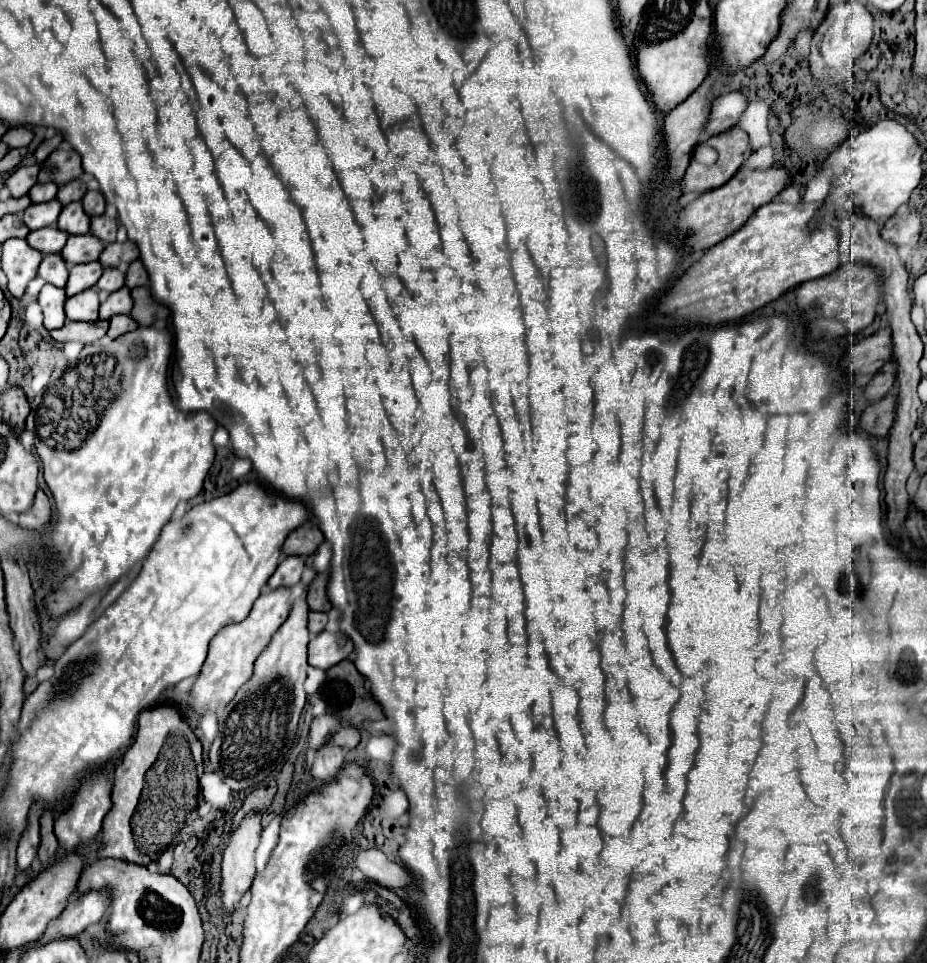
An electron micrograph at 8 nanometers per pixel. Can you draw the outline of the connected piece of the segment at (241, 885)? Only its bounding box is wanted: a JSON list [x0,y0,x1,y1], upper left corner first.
[222,812,262,912]

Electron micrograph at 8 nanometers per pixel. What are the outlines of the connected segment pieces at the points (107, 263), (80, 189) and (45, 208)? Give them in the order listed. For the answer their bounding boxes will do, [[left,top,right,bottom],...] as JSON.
[[100,242,129,268],[58,178,86,204],[24,200,62,230]]

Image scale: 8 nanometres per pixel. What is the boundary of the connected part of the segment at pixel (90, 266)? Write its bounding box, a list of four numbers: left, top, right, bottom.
[66,262,104,296]

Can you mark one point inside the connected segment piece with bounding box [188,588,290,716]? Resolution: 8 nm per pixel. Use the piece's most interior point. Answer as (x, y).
(233, 652)

